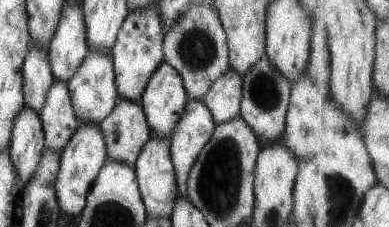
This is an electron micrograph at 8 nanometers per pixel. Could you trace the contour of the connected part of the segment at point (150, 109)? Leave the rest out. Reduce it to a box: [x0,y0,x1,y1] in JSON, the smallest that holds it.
[139,62,188,142]

